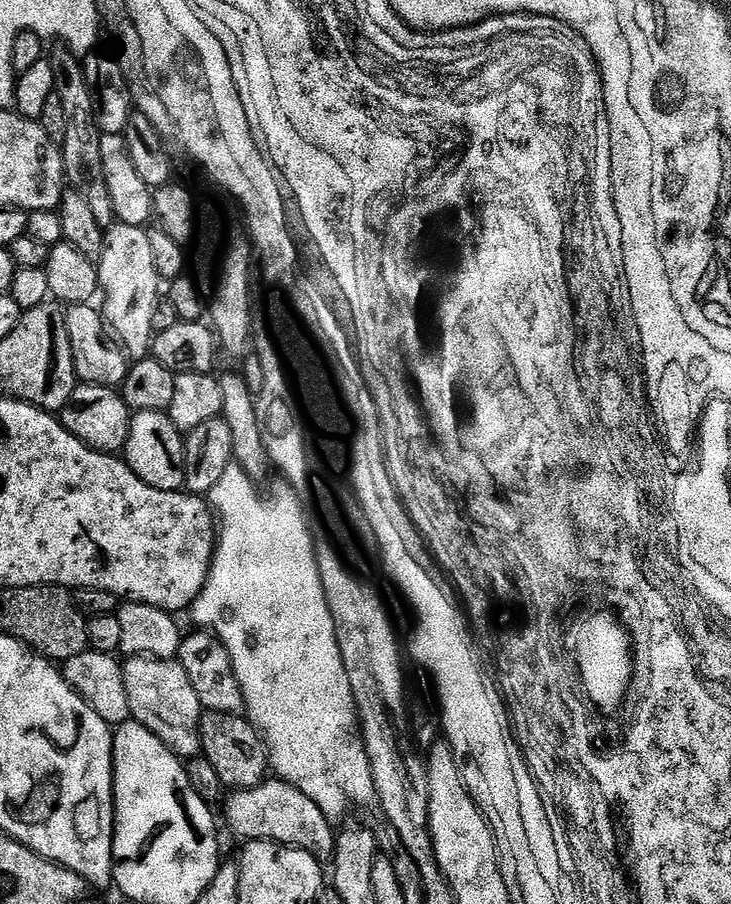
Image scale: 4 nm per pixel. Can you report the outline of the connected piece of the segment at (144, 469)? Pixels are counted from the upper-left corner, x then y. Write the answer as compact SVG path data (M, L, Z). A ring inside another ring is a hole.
M138 412L133 415L128 441L122 453L128 467L151 488L163 492L181 491L188 483L188 446L185 433L167 412Z

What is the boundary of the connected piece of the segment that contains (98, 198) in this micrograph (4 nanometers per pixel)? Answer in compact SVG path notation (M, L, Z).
M57 47L57 52L50 56L54 70L56 91L62 96L62 103L68 115L68 129L62 141L64 154L64 175L71 191L82 194L90 205L94 218L106 230L114 223L115 207L112 205L110 190L106 184L106 170L102 164L102 135L99 124L96 123L96 107L90 94L90 86L86 82L86 74L81 57L67 47Z

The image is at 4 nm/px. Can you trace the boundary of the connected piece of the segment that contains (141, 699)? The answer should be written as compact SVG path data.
M133 656L123 661L124 681L130 698L131 719L150 730L181 758L199 757L202 752L202 709L190 674L179 659L153 660L150 656Z

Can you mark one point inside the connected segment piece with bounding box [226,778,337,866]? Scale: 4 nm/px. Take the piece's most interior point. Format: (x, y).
(275, 810)

